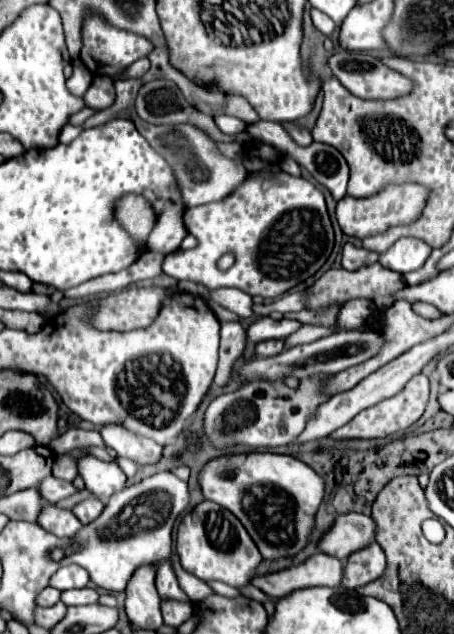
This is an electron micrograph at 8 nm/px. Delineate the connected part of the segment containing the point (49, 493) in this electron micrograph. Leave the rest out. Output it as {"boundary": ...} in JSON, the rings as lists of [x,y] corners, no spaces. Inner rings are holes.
{"boundary":[[[53,476],[45,478],[45,480],[41,482],[39,490],[41,490],[43,500],[47,500],[47,502],[51,502],[51,504],[55,504],[55,502],[59,502],[59,500],[63,500],[63,498],[69,498],[69,496],[73,496],[75,492],[79,492],[71,482],[65,482],[65,480],[59,480],[59,478],[53,478]]]}

